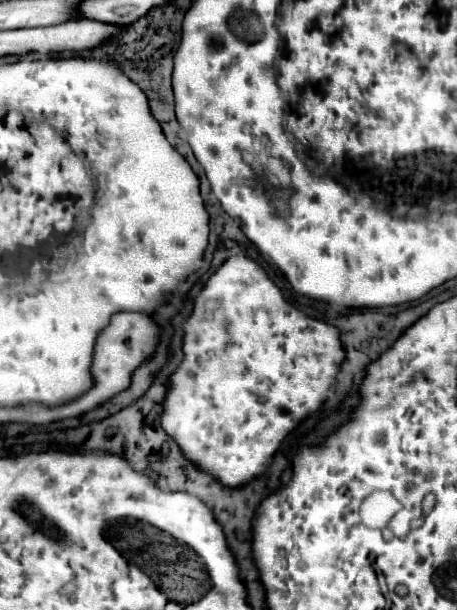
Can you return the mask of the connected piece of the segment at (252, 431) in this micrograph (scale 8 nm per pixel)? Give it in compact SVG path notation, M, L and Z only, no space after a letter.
M239 255L229 257L219 267L219 271L215 271L211 275L211 279L207 281L205 289L197 295L193 315L185 321L185 339L183 339L183 343L185 343L185 359L183 359L181 367L177 369L177 373L173 373L171 379L169 379L171 387L169 387L167 397L165 397L163 427L179 443L181 451L185 453L185 457L189 457L189 461L195 461L201 469L205 469L207 473L211 473L213 477L217 477L227 487L245 485L247 481L251 481L253 477L261 475L267 469L273 453L277 451L277 447L281 445L281 441L287 437L287 433L293 431L295 425L303 417L307 417L309 413L321 409L321 405L327 401L329 391L331 391L331 383L333 383L335 373L337 373L337 367L339 367L341 359L345 357L341 341L339 341L339 331L333 325L327 325L323 321L305 317L301 311L297 311L293 305L289 305L283 299L281 291L273 285L273 281L265 275L265 271L257 263L253 263L247 257L239 257Z

